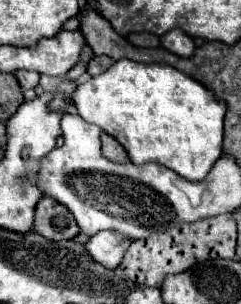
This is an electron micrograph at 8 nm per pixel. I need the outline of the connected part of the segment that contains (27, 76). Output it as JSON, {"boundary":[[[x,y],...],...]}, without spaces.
{"boundary":[[[16,71],[16,77],[18,77],[22,89],[34,89],[40,79],[40,75],[34,71]]]}

